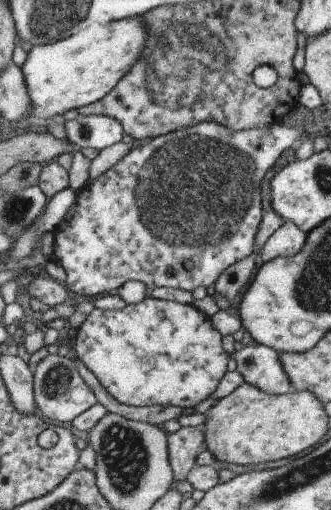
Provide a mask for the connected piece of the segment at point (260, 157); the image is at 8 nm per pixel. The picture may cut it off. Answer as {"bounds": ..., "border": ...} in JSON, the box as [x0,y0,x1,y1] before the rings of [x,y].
{"bounds":[53,121,307,296],"border":[[[203,121],[189,128],[183,128],[172,134],[162,134],[153,137],[141,148],[130,149],[122,159],[99,175],[93,182],[84,184],[80,190],[75,191],[74,202],[59,224],[53,231],[53,258],[59,261],[66,274],[62,283],[67,290],[79,296],[97,296],[103,292],[115,292],[119,286],[128,280],[137,280],[143,286],[151,290],[155,286],[167,286],[167,288],[179,288],[191,292],[196,286],[207,287],[213,284],[215,279],[231,263],[240,261],[243,257],[251,255],[254,248],[254,234],[261,216],[261,199],[259,197],[259,184],[261,178],[271,166],[275,159],[286,148],[295,147],[307,137],[307,132],[301,127],[282,127],[280,122],[274,122],[269,127],[260,129],[249,129],[246,131],[234,131],[215,121]]]}

